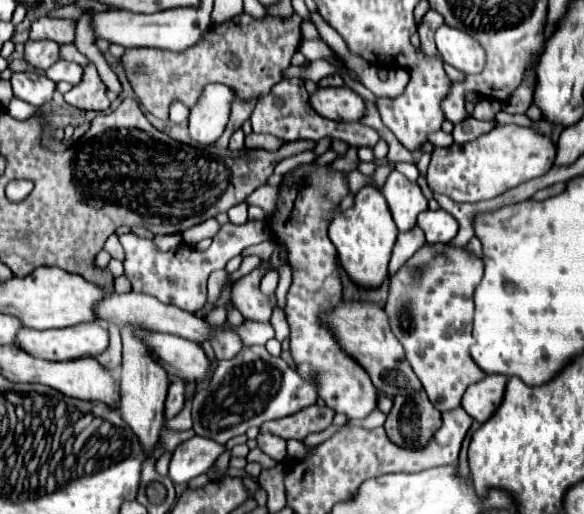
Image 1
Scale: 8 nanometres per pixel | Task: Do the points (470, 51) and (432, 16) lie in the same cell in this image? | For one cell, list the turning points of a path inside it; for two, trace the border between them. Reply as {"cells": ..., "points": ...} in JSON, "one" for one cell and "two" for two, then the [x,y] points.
{"cells":"two","points":[[442,61],[442,56],[440,55],[440,52],[438,51],[438,48],[435,44],[435,32],[436,29],[440,27],[440,25],[445,24]]}

